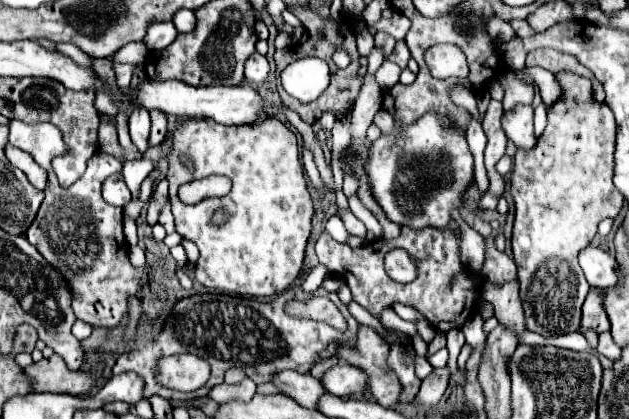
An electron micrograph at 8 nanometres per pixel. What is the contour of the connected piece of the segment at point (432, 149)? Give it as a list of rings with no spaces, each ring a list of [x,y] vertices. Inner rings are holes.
[[[434,114],[422,116],[414,124],[394,122],[392,136],[380,136],[372,144],[366,170],[370,176],[372,192],[378,204],[382,206],[382,210],[386,212],[386,216],[400,226],[410,226],[418,230],[428,226],[448,228],[452,222],[452,210],[464,204],[464,194],[474,178],[474,162],[472,162],[472,152],[466,144],[466,134],[458,132],[458,128],[446,122],[444,116],[434,116]]]

